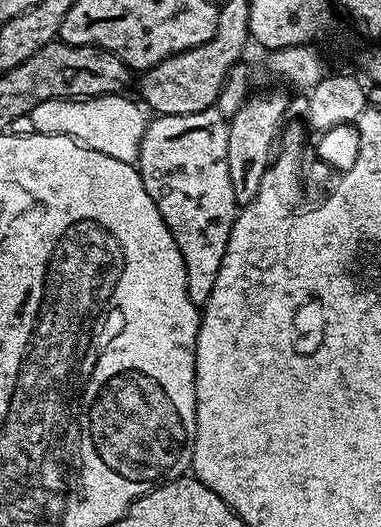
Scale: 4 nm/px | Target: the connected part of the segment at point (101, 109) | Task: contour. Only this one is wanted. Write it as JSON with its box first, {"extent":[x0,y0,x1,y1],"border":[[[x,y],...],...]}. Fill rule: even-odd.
{"extent":[30,94,148,164],"border":[[[115,94],[84,96],[77,100],[52,98],[48,102],[40,102],[40,106],[30,112],[32,126],[40,134],[67,136],[85,148],[108,154],[108,158],[134,164],[140,154],[140,142],[146,133],[148,112],[137,99],[129,100],[128,97],[126,94]]]}

